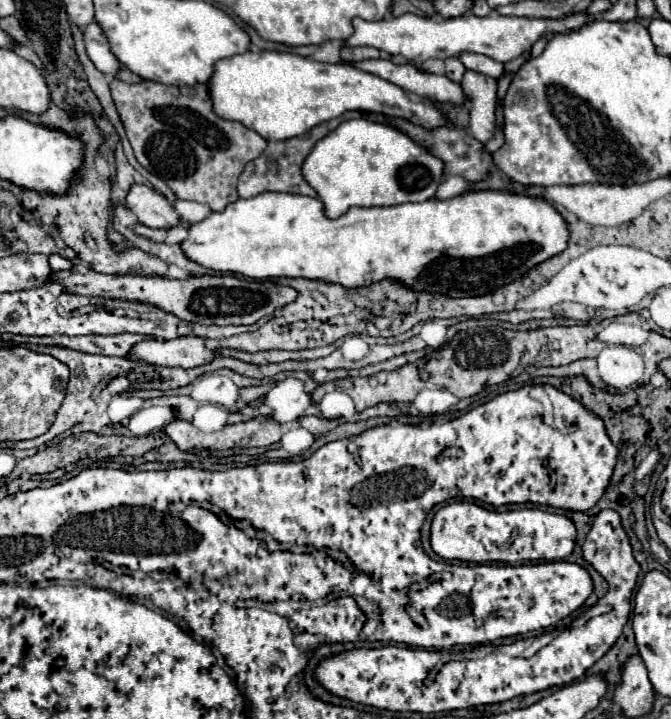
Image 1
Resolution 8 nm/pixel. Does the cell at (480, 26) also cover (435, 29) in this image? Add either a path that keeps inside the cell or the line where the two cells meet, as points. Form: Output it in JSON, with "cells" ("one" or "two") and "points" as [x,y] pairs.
{"cells":"one","points":[[457,33]]}

